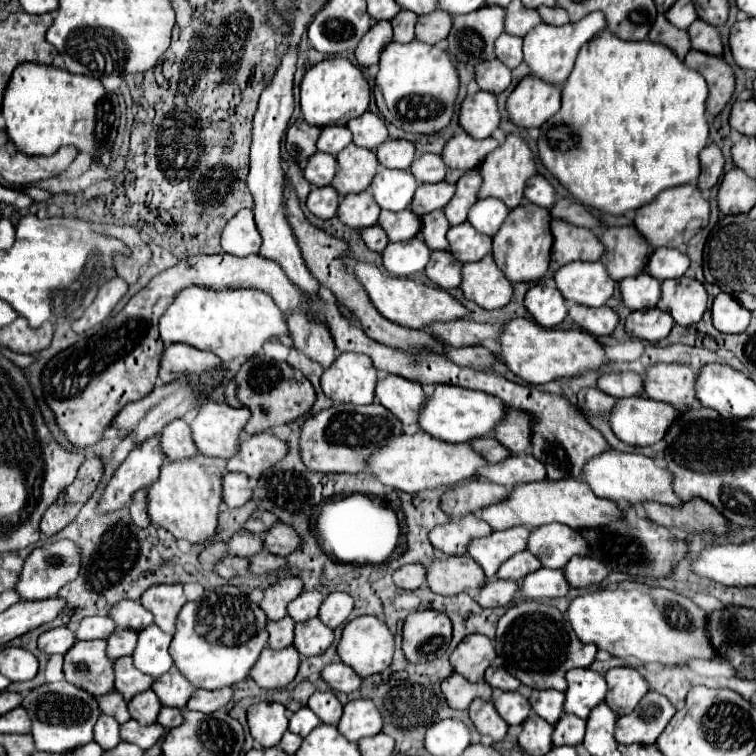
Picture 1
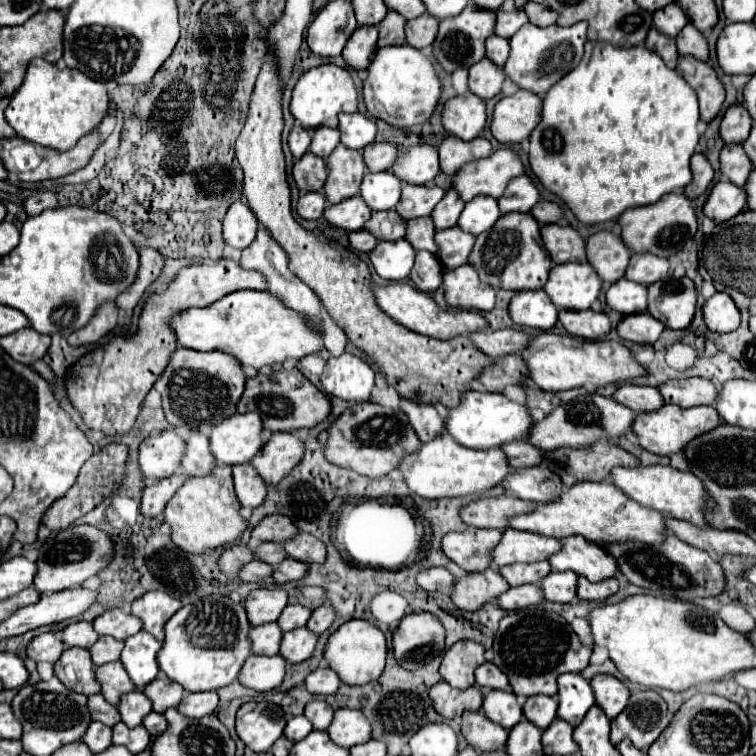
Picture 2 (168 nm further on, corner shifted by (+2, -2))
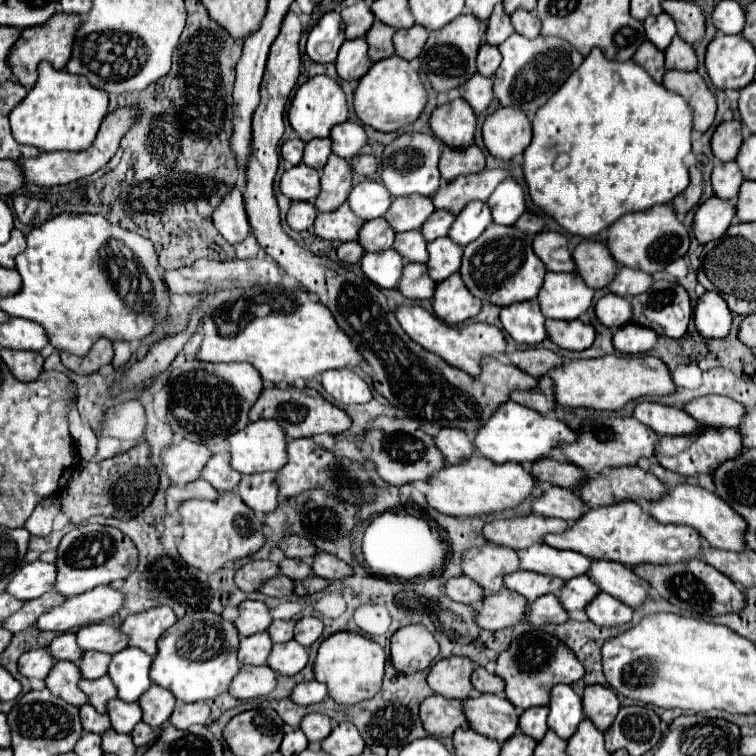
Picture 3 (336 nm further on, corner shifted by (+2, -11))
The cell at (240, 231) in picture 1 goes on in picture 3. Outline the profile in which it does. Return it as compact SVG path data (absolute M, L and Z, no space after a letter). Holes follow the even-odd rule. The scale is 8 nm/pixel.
M232 188L232 192L224 196L224 202L220 202L216 212L212 212L212 220L218 232L230 244L238 244L250 234L248 214L244 208L244 198L240 188Z

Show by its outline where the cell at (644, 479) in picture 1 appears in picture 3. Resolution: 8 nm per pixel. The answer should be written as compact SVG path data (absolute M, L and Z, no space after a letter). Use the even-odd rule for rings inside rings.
M680 484L672 490L668 490L666 498L654 500L654 502L644 502L644 508L648 512L652 512L652 516L656 516L658 522L692 526L714 548L724 548L724 550L732 550L732 552L742 552L746 548L744 546L744 528L748 528L748 524L744 524L744 518L736 510L728 508L728 504L724 500L720 500L720 496L712 494L710 490L706 490L702 486Z

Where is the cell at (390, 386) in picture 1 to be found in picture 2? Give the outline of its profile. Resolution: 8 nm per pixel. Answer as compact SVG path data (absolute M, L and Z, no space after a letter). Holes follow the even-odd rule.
M402 397L400 411L404 411L408 415L408 421L412 423L412 427L422 443L444 433L444 419L438 415L438 411L432 405L422 405L418 401Z

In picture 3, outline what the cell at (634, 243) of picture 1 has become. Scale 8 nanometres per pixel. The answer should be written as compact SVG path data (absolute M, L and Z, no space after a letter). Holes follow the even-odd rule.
M580 242L572 252L572 260L576 272L592 288L606 288L618 270L616 260L602 242Z

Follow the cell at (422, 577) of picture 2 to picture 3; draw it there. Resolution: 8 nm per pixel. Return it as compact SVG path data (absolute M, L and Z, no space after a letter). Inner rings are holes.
M468 576L450 578L444 586L444 594L456 602L470 604L470 606L478 606L484 600L484 588L480 588L480 584L476 584Z

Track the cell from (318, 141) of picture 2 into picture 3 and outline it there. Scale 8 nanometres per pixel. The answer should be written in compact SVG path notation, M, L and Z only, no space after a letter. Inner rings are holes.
M316 138L316 140L310 140L310 142L306 144L306 148L304 148L302 162L304 162L306 166L310 166L310 168L316 168L316 170L324 168L328 156L332 154L330 144L332 144L330 138Z

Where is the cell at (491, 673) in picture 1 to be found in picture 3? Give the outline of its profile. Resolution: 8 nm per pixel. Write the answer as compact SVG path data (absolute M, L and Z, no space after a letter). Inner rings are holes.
M476 668L474 674L472 674L472 686L478 690L478 692L486 692L486 694L498 694L502 696L504 694L504 680L496 674L490 674L486 672L484 668Z

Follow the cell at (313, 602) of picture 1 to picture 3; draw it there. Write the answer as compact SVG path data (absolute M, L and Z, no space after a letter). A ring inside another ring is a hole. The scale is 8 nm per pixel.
M274 620L272 628L268 628L268 634L272 642L288 642L294 634L294 620Z

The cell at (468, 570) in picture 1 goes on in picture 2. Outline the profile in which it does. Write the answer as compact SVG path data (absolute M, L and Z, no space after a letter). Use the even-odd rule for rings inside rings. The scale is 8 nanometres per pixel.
M488 567L482 573L466 573L462 579L456 579L450 599L456 607L466 611L476 611L486 601L496 601L500 593L504 593L510 585L506 579Z

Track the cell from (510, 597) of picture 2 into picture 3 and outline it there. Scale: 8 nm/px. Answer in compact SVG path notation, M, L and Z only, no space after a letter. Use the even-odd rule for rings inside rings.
M552 594L540 596L536 602L530 604L528 622L534 624L534 626L542 626L542 624L564 624L568 620L570 620L568 612L564 612L564 606Z

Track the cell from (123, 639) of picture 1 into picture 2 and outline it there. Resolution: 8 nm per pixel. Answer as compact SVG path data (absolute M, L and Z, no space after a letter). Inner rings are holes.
M100 637L90 647L92 661L94 661L94 665L104 665L104 663L110 663L110 661L118 661L122 649L124 649L124 643L122 641L112 639L112 637Z

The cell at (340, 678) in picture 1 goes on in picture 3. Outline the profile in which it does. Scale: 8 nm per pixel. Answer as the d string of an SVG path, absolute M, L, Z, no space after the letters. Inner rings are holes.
M308 680L308 682L300 682L294 686L290 700L298 706L310 706L310 704L318 704L326 698L326 686L316 682L316 680Z

